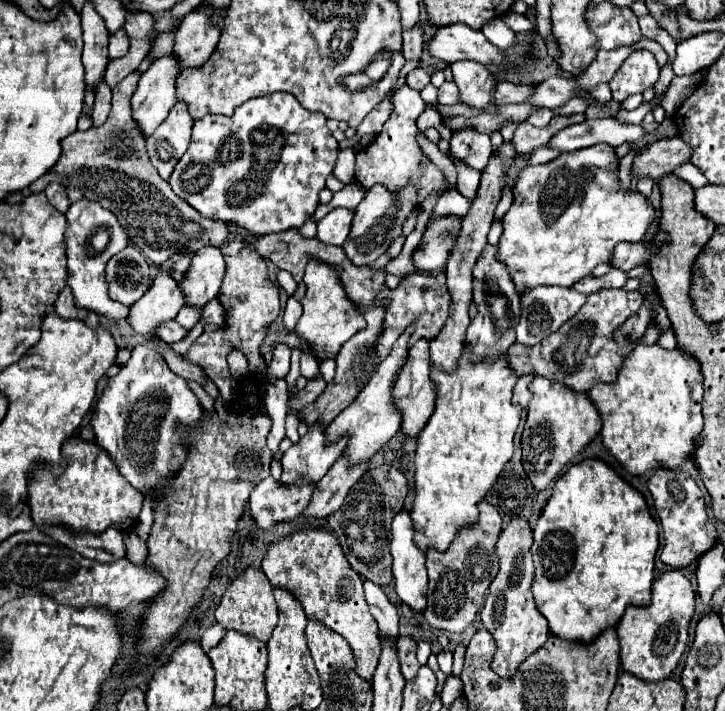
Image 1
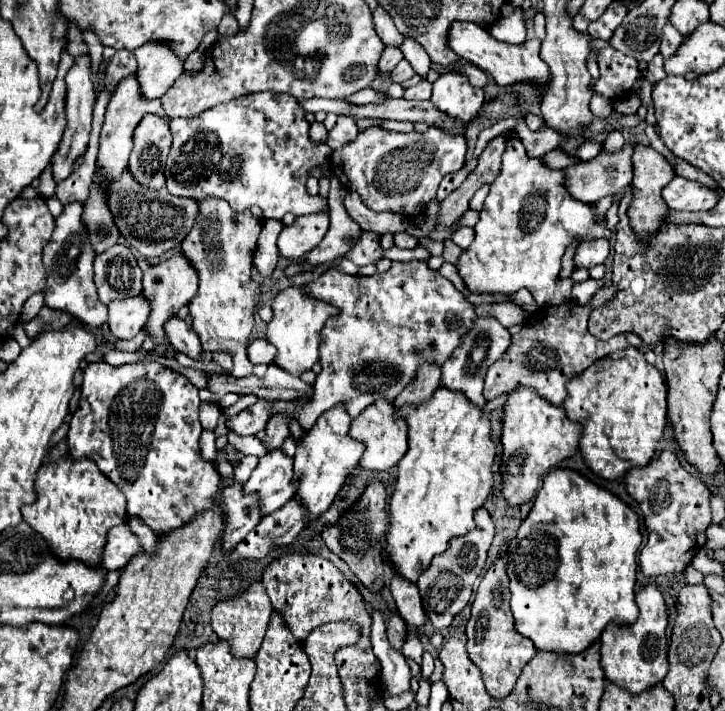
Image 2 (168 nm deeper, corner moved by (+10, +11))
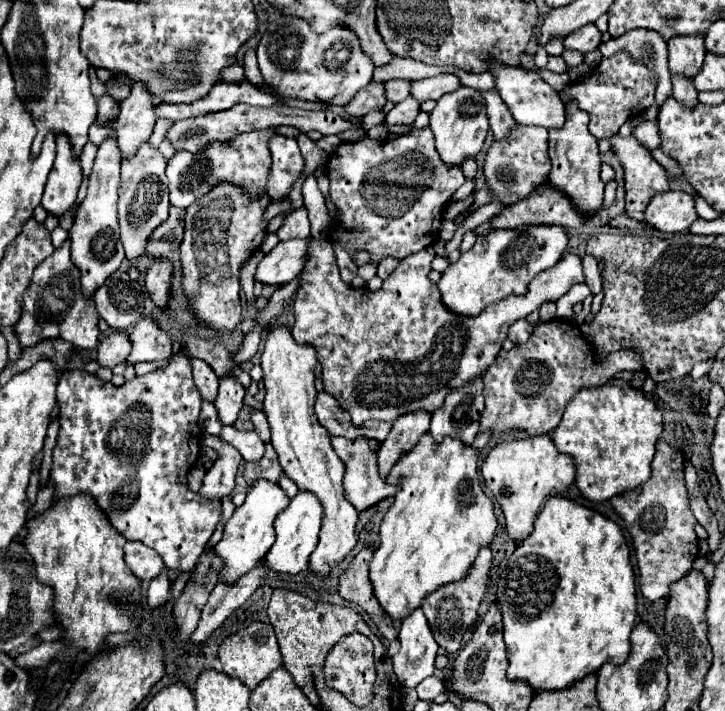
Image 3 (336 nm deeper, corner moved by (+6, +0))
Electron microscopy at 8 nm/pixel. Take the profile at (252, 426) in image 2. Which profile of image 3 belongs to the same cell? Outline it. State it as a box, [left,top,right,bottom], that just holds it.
[200,434,244,498]

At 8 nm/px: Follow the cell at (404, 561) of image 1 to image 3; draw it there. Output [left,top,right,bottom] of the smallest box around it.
[392,608,438,688]

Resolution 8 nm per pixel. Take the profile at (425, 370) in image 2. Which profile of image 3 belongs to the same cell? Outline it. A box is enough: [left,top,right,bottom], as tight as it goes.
[378,410,432,476]

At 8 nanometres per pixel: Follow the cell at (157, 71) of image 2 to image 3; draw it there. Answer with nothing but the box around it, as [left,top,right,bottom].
[88,82,158,158]

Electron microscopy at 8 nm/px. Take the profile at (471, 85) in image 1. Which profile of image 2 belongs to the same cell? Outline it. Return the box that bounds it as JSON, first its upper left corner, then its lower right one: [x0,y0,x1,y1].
[432,71,484,123]

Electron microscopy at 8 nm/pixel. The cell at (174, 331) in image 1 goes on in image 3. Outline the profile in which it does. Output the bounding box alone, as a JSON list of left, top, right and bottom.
[182,352,220,402]

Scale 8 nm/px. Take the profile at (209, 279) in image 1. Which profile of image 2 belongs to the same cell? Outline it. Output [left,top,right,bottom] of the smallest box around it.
[142,253,198,355]

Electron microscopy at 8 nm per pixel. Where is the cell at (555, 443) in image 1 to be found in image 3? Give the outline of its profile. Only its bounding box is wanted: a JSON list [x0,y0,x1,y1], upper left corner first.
[482,434,576,542]

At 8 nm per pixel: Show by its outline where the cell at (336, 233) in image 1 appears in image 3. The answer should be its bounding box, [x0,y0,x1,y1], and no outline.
[256,238,312,284]

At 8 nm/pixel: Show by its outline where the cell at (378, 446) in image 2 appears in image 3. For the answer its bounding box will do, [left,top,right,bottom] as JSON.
[332,436,398,512]

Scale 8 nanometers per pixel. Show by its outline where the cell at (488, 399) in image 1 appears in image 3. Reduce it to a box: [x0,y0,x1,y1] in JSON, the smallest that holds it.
[370,432,496,620]

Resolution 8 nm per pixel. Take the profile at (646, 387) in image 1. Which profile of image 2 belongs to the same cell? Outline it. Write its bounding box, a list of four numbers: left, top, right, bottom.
[562,347,666,479]

